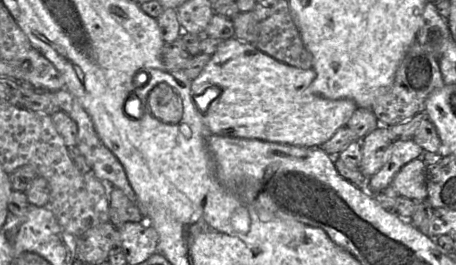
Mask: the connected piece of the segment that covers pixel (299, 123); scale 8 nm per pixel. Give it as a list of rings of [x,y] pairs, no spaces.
[[[232,37],[218,47],[201,74],[192,80],[191,94],[201,113],[199,96],[211,87],[213,99],[218,95],[208,111],[202,114],[211,135],[319,147],[338,129],[346,127],[358,107],[350,99],[331,100],[315,94],[311,87],[315,76],[312,68],[287,65],[260,51],[254,44]]]

